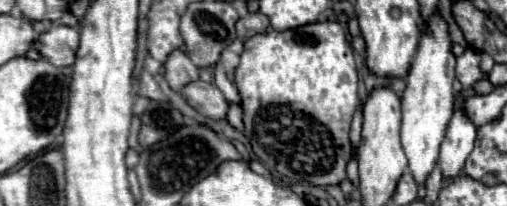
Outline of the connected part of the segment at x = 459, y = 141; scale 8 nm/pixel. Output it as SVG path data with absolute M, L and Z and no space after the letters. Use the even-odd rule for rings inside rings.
M464 99L456 101L456 109L450 119L444 143L440 145L438 167L444 179L450 179L450 181L460 175L468 155L474 149L474 139L476 139L476 125L464 115L462 101Z

